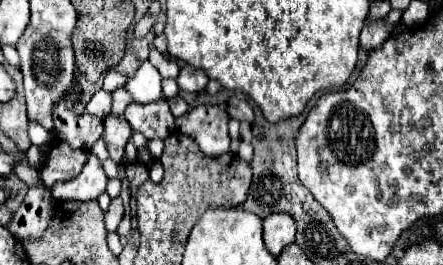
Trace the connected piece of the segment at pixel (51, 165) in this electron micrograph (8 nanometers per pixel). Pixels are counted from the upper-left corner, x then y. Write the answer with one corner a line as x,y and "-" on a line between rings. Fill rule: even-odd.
55,142
49,148
47,160
41,168
41,178
47,186
53,186
55,182
69,182
77,178
77,172
81,172
85,164
85,150
71,150
65,142

